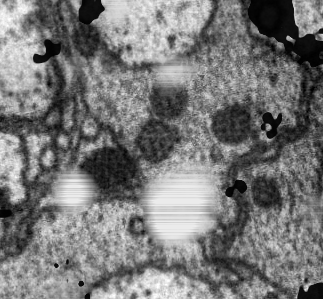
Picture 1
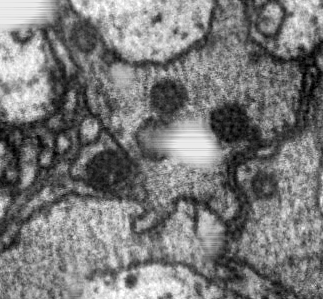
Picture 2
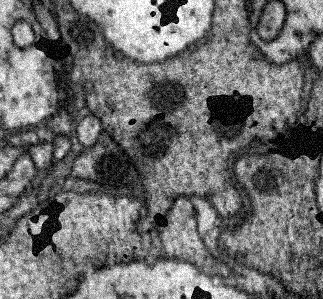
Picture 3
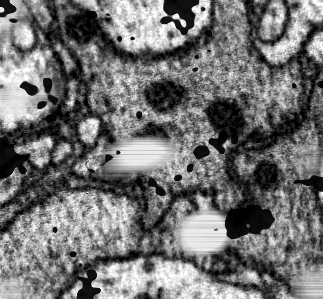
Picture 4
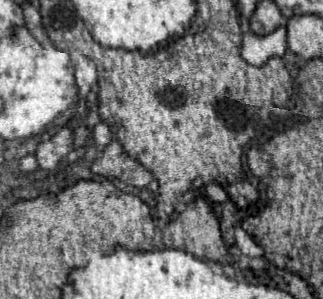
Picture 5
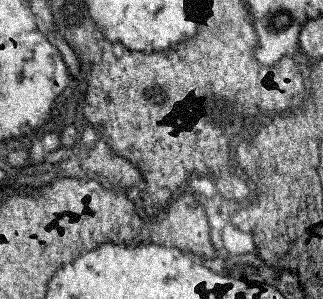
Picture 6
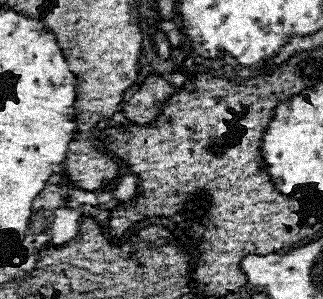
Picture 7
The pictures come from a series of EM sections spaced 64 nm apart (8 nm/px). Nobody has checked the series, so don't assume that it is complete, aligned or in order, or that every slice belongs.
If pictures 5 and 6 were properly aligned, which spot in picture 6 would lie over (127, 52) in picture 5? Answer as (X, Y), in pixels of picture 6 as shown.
(139, 54)

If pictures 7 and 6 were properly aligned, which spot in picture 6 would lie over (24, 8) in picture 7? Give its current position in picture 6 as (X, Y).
(31, 298)

